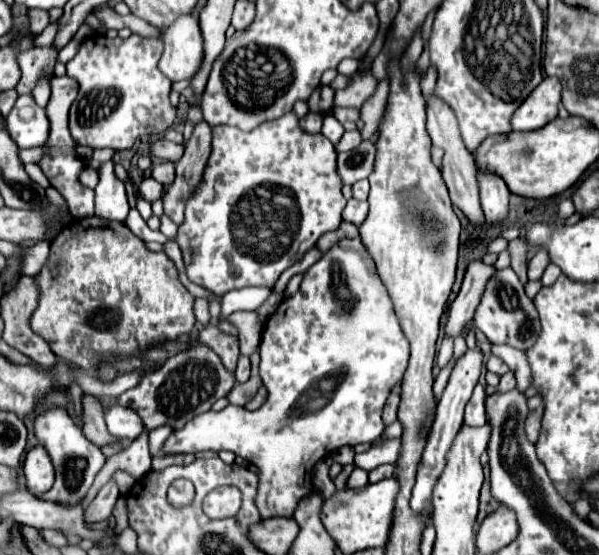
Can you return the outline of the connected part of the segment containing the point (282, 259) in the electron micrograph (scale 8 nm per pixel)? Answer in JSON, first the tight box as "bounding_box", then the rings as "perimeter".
{"bounding_box":[175,111,347,295],"perimeter":[[[293,111],[271,123],[261,123],[261,127],[255,127],[255,131],[215,127],[209,163],[199,187],[193,189],[187,199],[185,221],[179,225],[175,235],[175,243],[183,253],[183,265],[189,281],[217,295],[225,295],[227,291],[247,285],[273,287],[279,275],[293,263],[301,261],[301,257],[315,247],[323,233],[335,231],[341,225],[341,211],[347,201],[341,193],[343,181],[335,171],[335,163],[337,153],[333,143],[323,135],[307,135],[307,131],[299,127],[299,117]]]}

